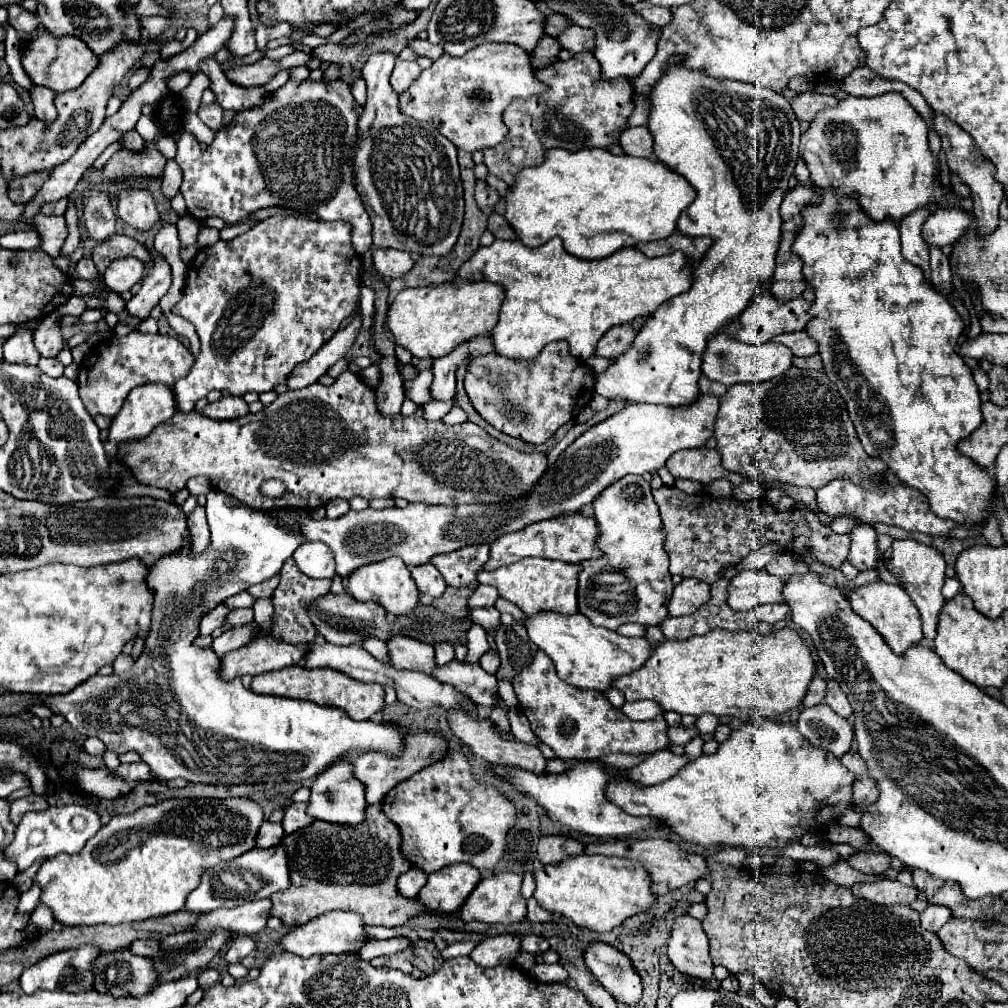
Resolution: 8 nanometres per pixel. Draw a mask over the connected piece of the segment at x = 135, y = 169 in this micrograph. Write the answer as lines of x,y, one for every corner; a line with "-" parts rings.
146,143
146,149
142,153
134,153
128,149
114,153
112,159
104,165
104,175
108,179
126,179
130,175
158,177
162,175
164,163
164,155
152,143

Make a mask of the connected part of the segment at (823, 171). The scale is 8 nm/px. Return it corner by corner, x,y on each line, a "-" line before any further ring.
894,91
894,93
884,93
884,95
880,95
880,97
860,97
860,99
848,95
846,99
842,99
842,101
838,103
838,107
828,109
828,111
820,111
820,115
816,115
816,119
806,127
806,131
802,133
800,155
804,157
804,161
806,161
808,169
810,169
810,179
812,179
812,183
816,183
816,185
820,185
820,187
830,187
830,185
832,185
832,187
840,187
840,193
844,193
844,191
856,191
856,193
860,195
860,205
862,205
864,213
868,213
870,219
874,219
874,221
882,221
884,217
890,217
890,219
894,219
894,221
900,221
904,215
908,215
908,213
914,211
914,209
930,209
932,205
934,205
936,209
950,209
950,205
946,205
946,197
948,197
950,191
948,191
948,187
940,181
940,167
938,167
938,161
936,161
934,153
930,151
930,145
928,145
928,131
926,131
926,129
928,129
928,127
926,127
926,123
922,121
922,117
914,111
914,107
912,107
898,91

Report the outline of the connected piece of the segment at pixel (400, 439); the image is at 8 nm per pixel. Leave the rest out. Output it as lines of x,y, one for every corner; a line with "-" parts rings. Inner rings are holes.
344,371
332,387
314,383
298,391
282,393
254,419
252,413
232,421
216,421
196,411
174,413
172,419
160,423
146,439
124,443
120,447
120,459
128,463
138,483
164,489
170,495
184,489
188,479
206,475
214,489
262,511
284,507
310,511
326,505
334,497
364,497
368,501
376,497
404,497
428,505
512,501
528,493
546,471
544,453
522,453
508,447
470,421
462,425
428,421
424,419
422,407
414,415
382,415
374,391
352,371
-
268,479
280,479
284,483
286,493
280,499
260,493
262,483

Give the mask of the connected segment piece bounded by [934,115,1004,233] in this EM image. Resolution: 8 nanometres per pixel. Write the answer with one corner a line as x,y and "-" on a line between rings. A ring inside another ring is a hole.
936,115
934,119
934,125
936,125
936,131
938,135
942,137
942,149
946,153
946,163
950,167
950,171
964,183
968,185
970,189
970,197
974,201
974,215
980,223
980,231
982,233
988,233
996,227
998,223
998,207
1000,203
1004,201
1004,191
1002,191
1002,185
996,181
996,167
984,159
974,143
974,139
970,139
968,133
964,133
964,129
956,127
956,123
952,123
950,119
944,119
944,115

